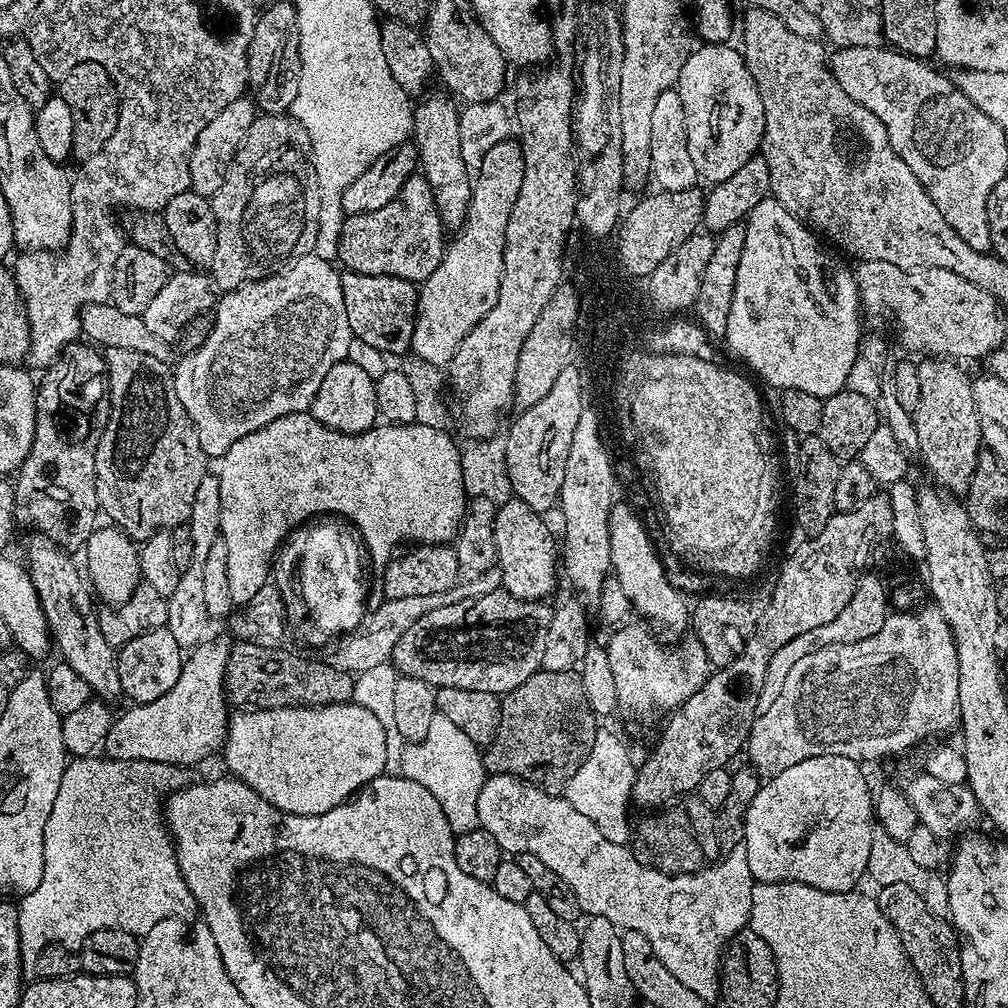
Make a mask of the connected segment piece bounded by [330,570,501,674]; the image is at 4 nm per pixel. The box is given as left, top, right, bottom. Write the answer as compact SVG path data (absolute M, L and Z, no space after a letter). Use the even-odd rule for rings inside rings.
M493 570L477 580L457 582L453 588L442 594L426 594L422 598L384 600L373 612L371 609L365 615L364 620L358 624L356 629L344 634L331 645L331 663L335 664L338 670L349 674L359 674L362 671L373 669L374 666L387 664L392 659L394 646L398 646L398 638L402 638L402 634L406 634L406 630L410 630L410 626L414 626L418 618L430 614L430 610L442 610L442 606L454 606L476 600L479 596L495 592L500 587L500 573Z

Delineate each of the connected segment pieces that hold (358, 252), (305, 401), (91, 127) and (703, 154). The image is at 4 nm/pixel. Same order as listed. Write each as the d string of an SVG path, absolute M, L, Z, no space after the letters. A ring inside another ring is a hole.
M413 174L399 196L386 202L382 210L345 215L336 254L349 272L423 282L438 270L445 247L446 229L436 209L435 191L423 174Z
M314 254L298 256L280 270L285 272L277 271L263 280L225 291L214 309L210 338L198 350L175 361L172 377L178 400L198 434L200 448L208 457L224 456L238 438L246 438L246 434L286 414L309 411L318 386L322 386L322 378L330 374L330 366L349 359L348 347L354 344L354 337L344 309L340 272L332 267L333 261Z
M82 62L59 81L58 95L66 102L66 106L70 106L70 114L74 118L76 133L72 139L72 156L83 162L106 146L118 126L120 95L116 93L116 83L98 62Z
M701 43L699 46L693 47L691 54L686 58L686 66L682 66L678 91L682 98L682 110L686 110L686 142L690 146L690 158L694 161L694 170L697 177L701 181L708 180L707 183L709 185L726 182L726 178L730 178L730 174L735 174L741 166L746 166L746 162L750 162L750 158L761 151L764 143L764 107L762 106L762 98L758 94L758 86L746 66L743 55L737 49L735 52L732 46L729 46L727 43Z

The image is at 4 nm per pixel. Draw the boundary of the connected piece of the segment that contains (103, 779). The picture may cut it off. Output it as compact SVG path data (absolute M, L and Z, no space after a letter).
M96 754L81 756L69 759L64 765L64 773L58 786L58 798L54 798L54 810L50 810L50 818L46 822L42 882L38 886L38 890L34 890L29 896L23 897L18 904L18 930L20 931L21 950L25 961L35 961L40 951L49 946L75 949L83 944L90 934L94 934L94 930L121 928L138 938L142 938L147 932L154 930L154 926L158 926L158 922L175 919L188 920L197 915L196 899L191 890L188 889L187 882L185 882L184 875L180 872L180 867L176 861L176 846L166 827L166 816L162 811L162 796L160 800L160 792L171 794L188 787L190 783L189 769L179 764L163 764L156 761L112 760L109 758L99 760L100 758Z

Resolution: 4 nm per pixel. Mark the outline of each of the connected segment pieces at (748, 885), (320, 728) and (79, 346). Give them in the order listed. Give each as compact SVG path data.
M492 774L485 779L478 794L477 810L479 827L489 832L494 842L498 842L501 853L534 854L538 862L550 866L550 870L554 870L554 874L558 874L558 878L574 890L581 913L589 917L601 916L617 930L642 934L642 938L650 942L658 962L662 962L662 966L666 966L666 970L670 970L670 974L674 974L686 990L709 1002L720 1000L720 966L725 951L732 939L749 927L752 919L754 881L744 847L730 850L719 862L709 863L699 872L671 876L656 868L645 868L642 862L638 862L631 847L610 842L602 830L598 830L586 814L578 814L578 810L574 810L563 795L551 796L549 792L526 784L516 776L503 774Z
M353 702L321 708L236 710L228 717L223 754L229 773L262 794L266 802L283 812L313 816L334 810L383 773L386 736L382 722Z
M84 342L69 343L60 360L39 379L36 390L36 429L32 449L14 480L16 511L37 528L39 535L69 554L83 549L98 527L96 516L101 515L96 493L96 447L100 435L109 427L108 412L112 409L109 398L108 364L103 355Z

